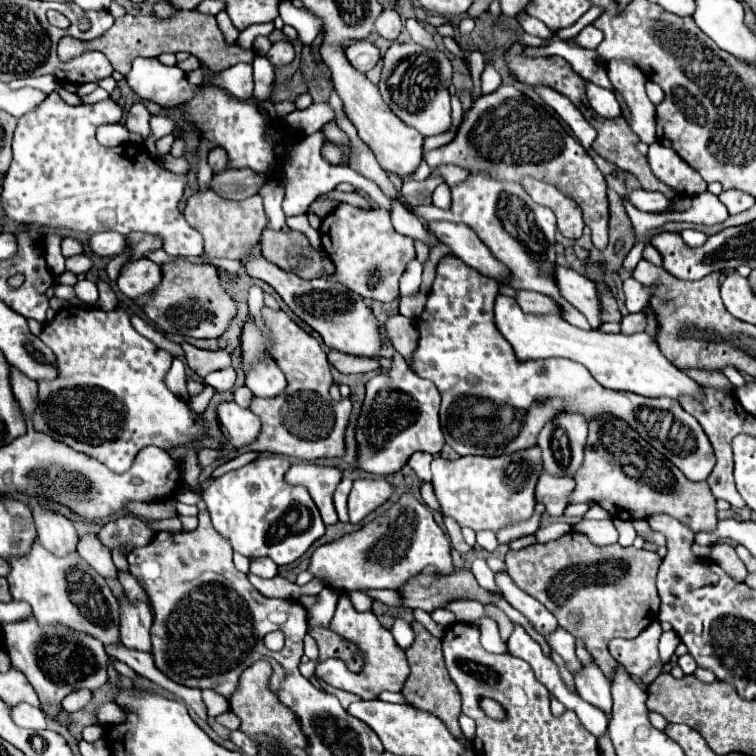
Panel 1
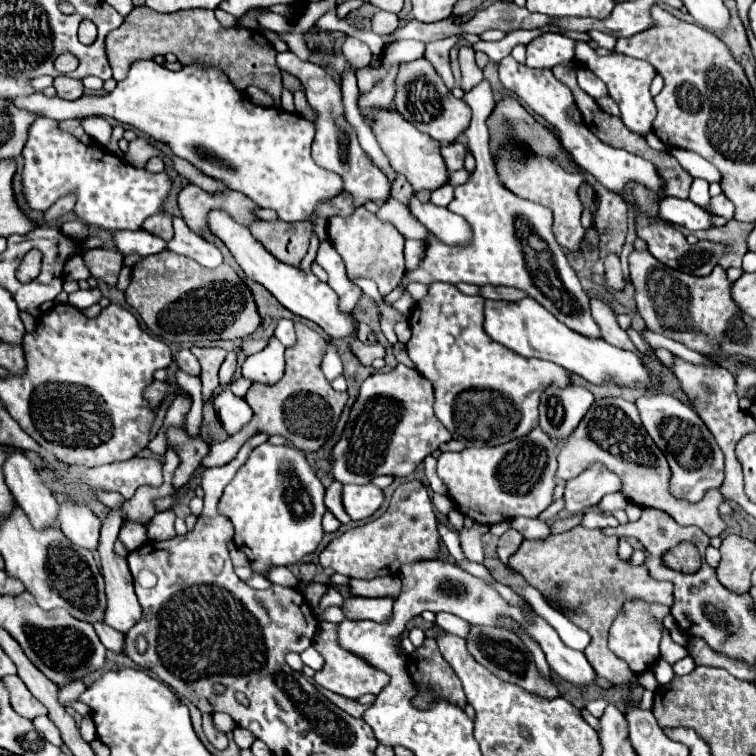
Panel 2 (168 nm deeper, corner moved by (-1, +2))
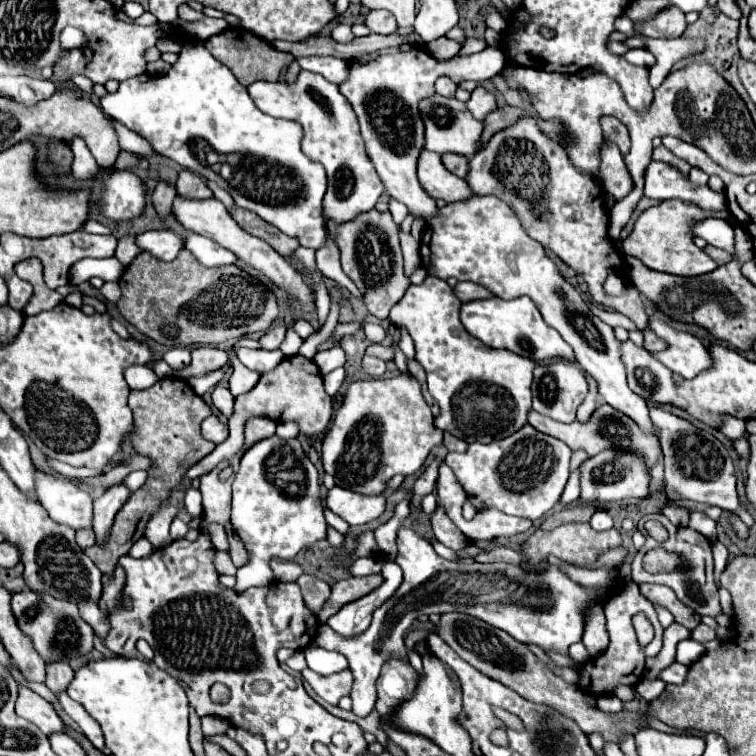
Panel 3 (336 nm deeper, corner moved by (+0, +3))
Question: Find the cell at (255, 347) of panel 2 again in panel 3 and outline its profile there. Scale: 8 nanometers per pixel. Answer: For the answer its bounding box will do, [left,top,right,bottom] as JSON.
[259,325,285,350]

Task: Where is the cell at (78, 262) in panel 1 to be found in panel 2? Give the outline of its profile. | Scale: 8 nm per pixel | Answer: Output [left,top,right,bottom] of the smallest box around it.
[84,250,124,288]

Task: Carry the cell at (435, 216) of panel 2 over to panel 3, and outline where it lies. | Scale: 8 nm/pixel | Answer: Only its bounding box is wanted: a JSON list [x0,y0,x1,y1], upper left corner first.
[339,47,505,221]

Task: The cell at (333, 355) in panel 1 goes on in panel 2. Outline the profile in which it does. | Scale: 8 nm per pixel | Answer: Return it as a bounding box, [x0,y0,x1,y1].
[350,340,386,366]

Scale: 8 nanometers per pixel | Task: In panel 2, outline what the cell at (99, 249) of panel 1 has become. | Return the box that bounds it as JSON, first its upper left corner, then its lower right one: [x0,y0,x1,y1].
[114,230,166,256]

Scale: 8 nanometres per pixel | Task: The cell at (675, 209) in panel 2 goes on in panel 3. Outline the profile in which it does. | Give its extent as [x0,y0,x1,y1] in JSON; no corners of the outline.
[691,217,733,255]

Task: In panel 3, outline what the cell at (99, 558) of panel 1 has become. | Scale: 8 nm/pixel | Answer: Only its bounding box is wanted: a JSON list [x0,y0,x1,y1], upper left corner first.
[35,471,93,531]

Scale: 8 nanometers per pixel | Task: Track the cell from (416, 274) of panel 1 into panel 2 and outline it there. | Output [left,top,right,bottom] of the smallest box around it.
[406,240,424,270]

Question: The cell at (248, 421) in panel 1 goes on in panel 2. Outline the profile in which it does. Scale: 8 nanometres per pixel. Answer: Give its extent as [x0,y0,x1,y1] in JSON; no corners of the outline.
[214,390,252,434]

